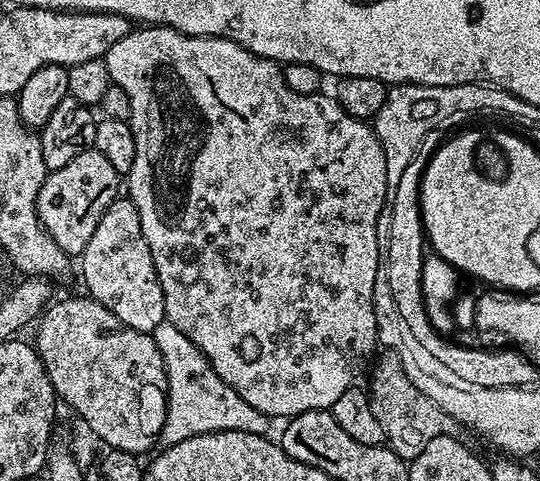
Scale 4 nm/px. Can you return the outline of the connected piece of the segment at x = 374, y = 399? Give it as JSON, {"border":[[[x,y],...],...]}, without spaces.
{"border":[[[383,349],[377,355],[369,376],[367,392],[371,400],[371,411],[382,424],[385,439],[400,458],[416,458],[430,440],[442,434],[454,436],[459,433],[457,422],[438,408],[424,392],[418,391],[396,350]]]}

